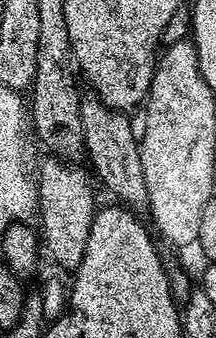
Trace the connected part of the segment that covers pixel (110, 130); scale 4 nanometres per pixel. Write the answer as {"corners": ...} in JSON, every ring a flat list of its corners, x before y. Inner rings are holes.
{"corners":[[95,97,80,100,82,129,84,130,84,150,86,158,92,162,90,171,93,176,112,195,117,195,119,202,129,209,148,207,146,178,140,160,138,135,132,132,129,116,123,111,115,111]]}

